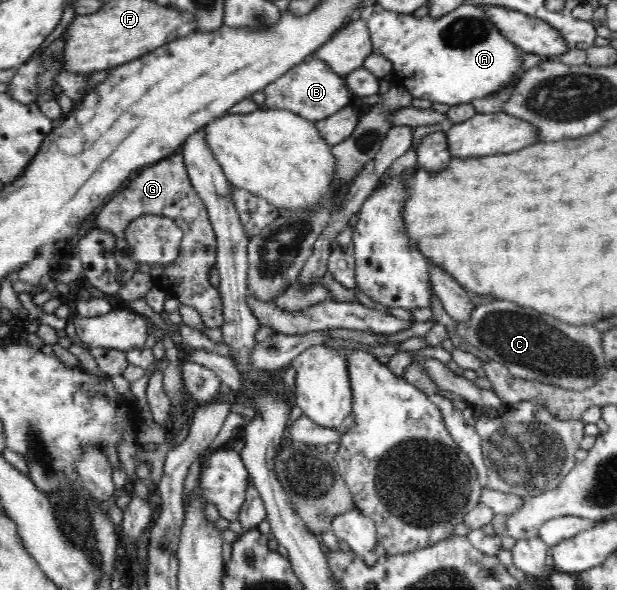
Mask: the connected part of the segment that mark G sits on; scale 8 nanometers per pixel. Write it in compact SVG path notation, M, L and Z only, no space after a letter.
M181 152L170 154L162 160L156 161L154 164L145 166L133 173L131 177L123 183L122 187L109 197L100 208L99 214L95 217L95 225L97 225L97 227L115 234L115 255L117 256L121 268L124 270L127 269L126 272L123 273L122 280L120 281L122 285L126 285L135 274L131 251L128 248L127 240L125 240L127 225L134 219L137 219L137 217L149 215L149 213L169 217L183 230L179 257L177 257L176 261L173 261L173 263L170 263L165 267L162 283L163 291L177 298L181 305L195 308L199 312L199 315L201 315L201 320L203 320L204 325L207 328L222 328L224 317L222 314L223 303L221 293L218 289L213 287L209 281L210 271L213 267L216 267L216 251L218 246L216 235L212 228L212 223L208 218L208 211L206 210L202 199L199 197L199 194L192 186L188 171L186 170L186 165L184 164L184 157Z

